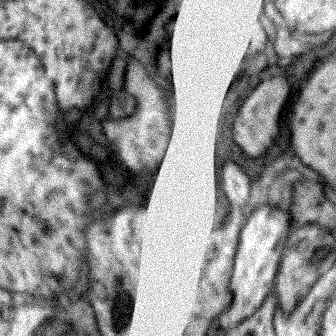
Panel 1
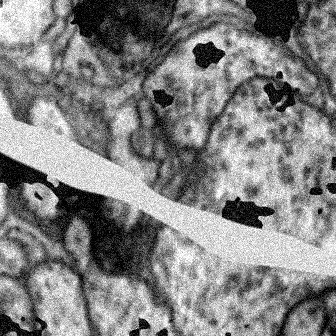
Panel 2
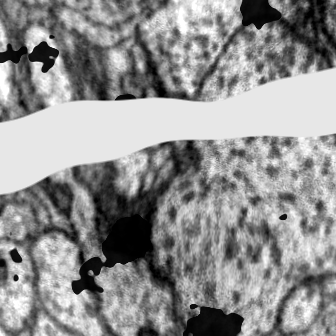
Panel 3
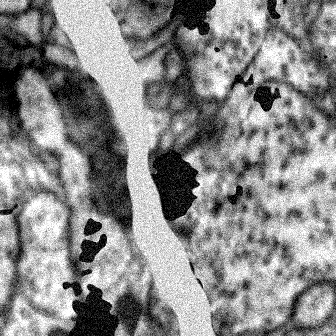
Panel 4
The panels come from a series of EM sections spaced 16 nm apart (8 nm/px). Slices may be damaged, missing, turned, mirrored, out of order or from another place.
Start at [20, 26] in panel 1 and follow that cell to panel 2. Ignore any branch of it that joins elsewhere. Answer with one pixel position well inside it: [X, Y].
[191, 87]

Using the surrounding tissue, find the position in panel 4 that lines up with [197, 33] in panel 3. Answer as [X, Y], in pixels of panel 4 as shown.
[230, 35]

